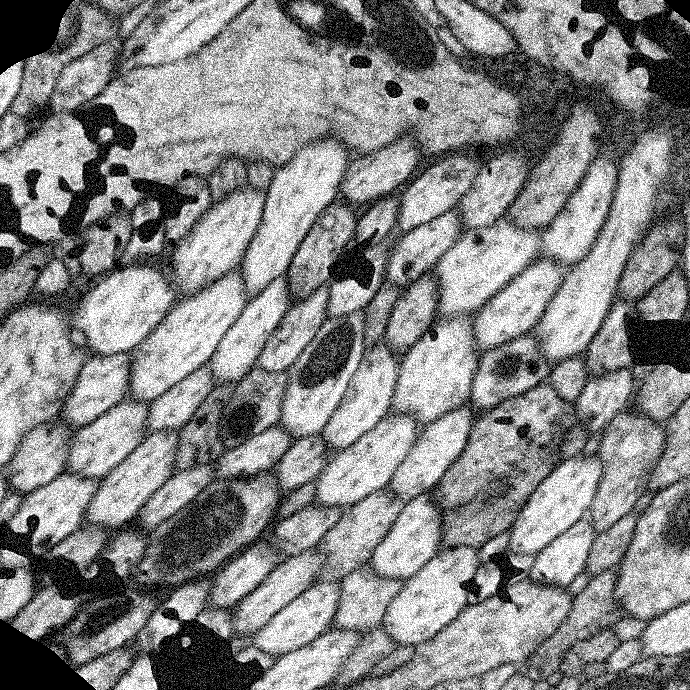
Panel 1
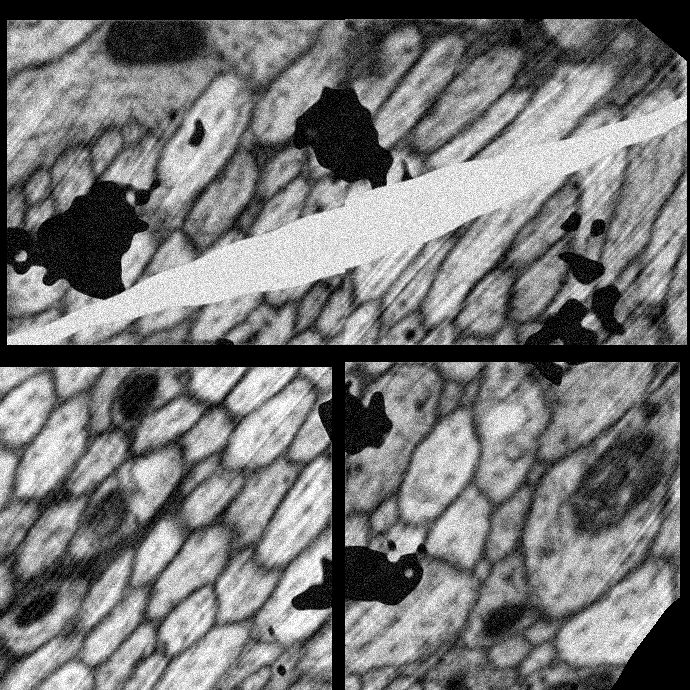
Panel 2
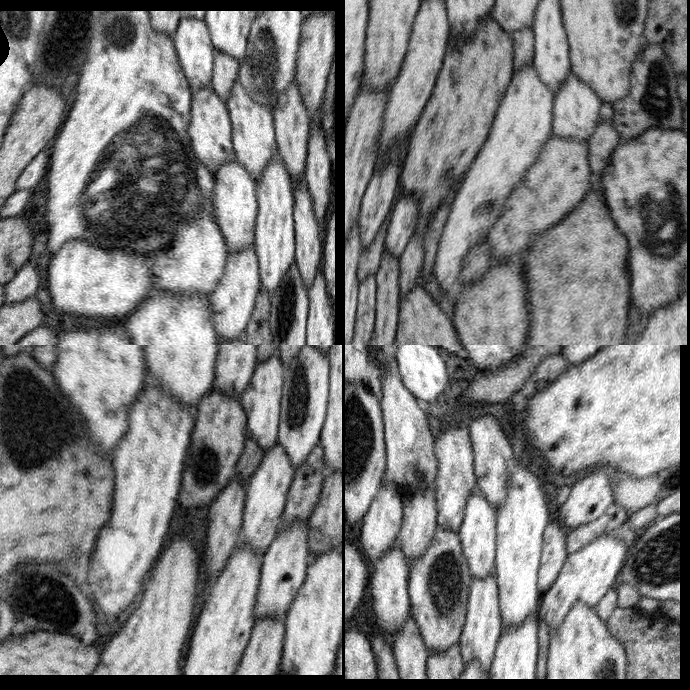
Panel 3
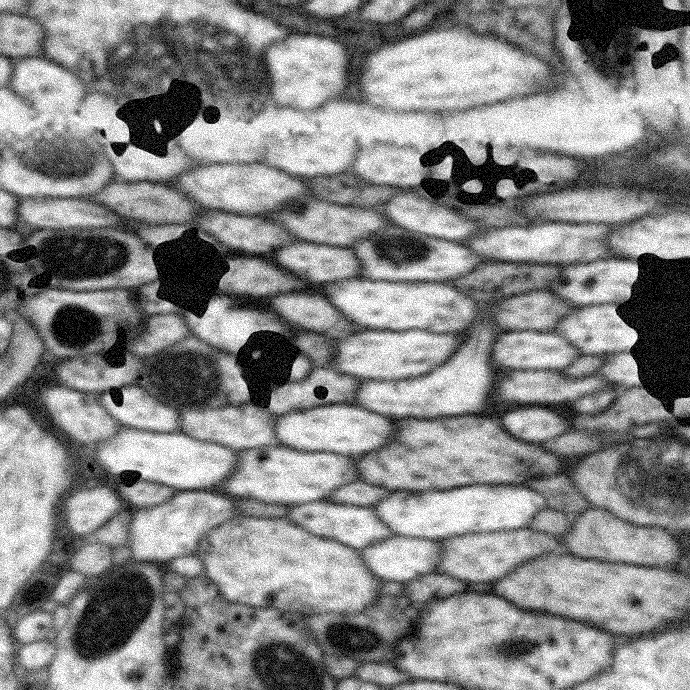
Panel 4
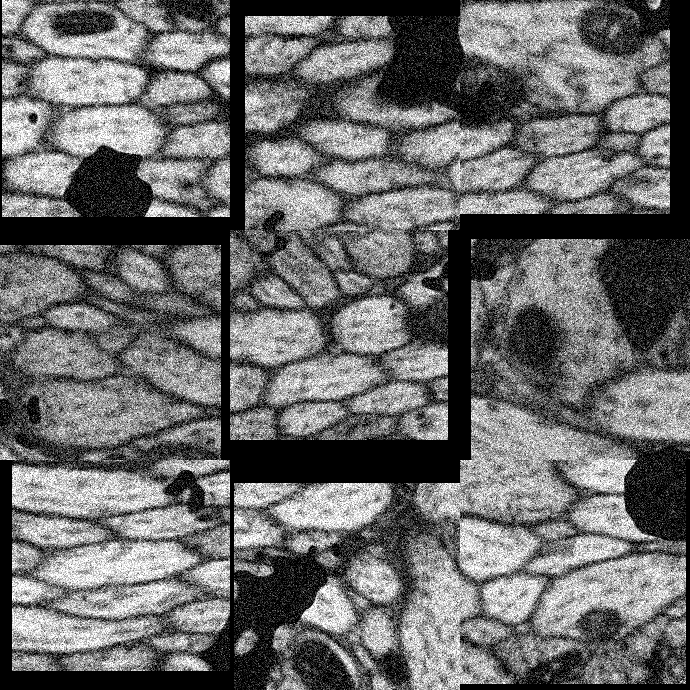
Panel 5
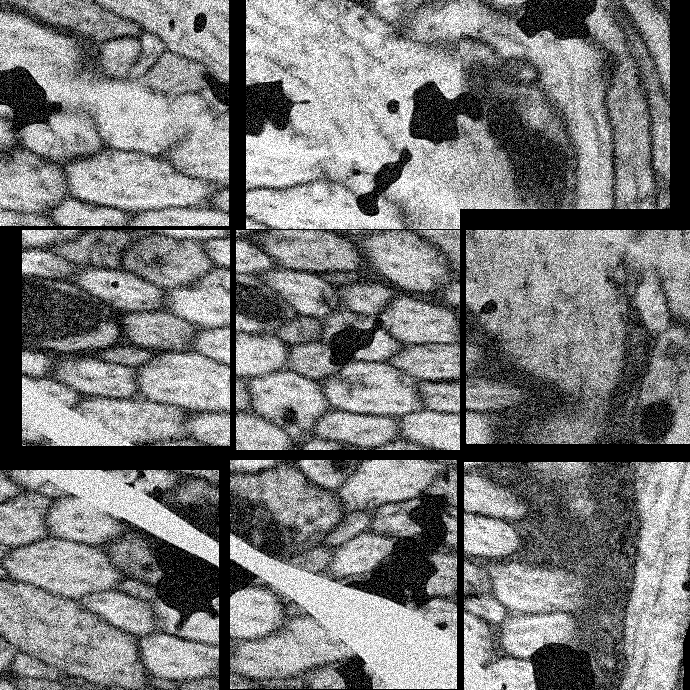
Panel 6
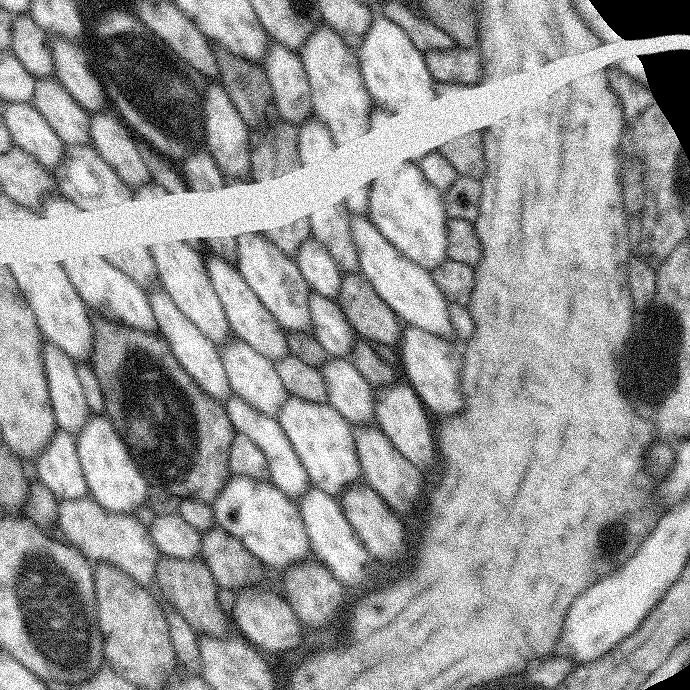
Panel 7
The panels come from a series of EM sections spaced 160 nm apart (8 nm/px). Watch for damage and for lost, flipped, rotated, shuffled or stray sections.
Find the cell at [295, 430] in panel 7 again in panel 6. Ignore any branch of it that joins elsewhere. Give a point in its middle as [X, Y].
[374, 387]

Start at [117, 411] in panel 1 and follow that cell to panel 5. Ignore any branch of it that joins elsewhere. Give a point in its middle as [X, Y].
[506, 168]

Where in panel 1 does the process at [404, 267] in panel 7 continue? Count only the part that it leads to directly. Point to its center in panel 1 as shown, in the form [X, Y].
[295, 197]

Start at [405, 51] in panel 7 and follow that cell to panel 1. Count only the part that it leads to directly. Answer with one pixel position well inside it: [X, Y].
[116, 315]

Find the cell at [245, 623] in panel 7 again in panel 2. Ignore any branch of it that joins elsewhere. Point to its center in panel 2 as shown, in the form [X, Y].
[540, 280]

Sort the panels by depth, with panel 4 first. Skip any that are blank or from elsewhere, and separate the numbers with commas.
4, 3, 5, 2, 1, 6, 7

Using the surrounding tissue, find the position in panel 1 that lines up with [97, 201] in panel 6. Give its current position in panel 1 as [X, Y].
[146, 410]

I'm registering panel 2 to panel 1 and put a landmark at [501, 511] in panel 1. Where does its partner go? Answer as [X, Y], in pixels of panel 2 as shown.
[365, 501]

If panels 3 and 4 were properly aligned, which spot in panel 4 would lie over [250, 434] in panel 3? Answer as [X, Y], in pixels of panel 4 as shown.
[430, 205]

